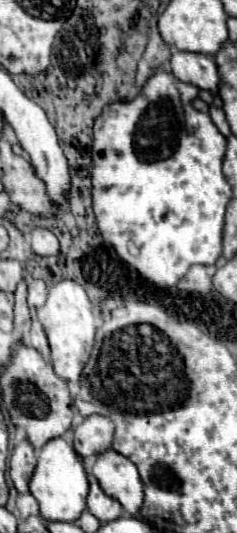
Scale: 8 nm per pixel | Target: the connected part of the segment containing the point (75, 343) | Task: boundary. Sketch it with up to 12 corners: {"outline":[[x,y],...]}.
{"outline":[[74,281],[50,285],[38,319],[54,373],[78,381],[101,320]]}

